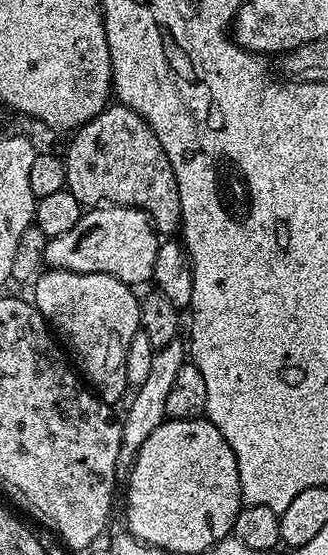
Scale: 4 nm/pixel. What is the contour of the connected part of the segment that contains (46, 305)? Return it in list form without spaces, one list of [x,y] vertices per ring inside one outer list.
[[[59,268],[46,270],[33,281],[34,296],[32,303],[38,313],[45,318],[47,325],[56,333],[57,339],[64,345],[73,367],[80,373],[81,379],[99,396],[104,403],[117,405],[122,396],[128,392],[126,382],[126,359],[128,346],[132,338],[140,330],[139,297],[134,297],[135,289],[131,285],[120,282],[108,274],[80,274],[65,272]]]

